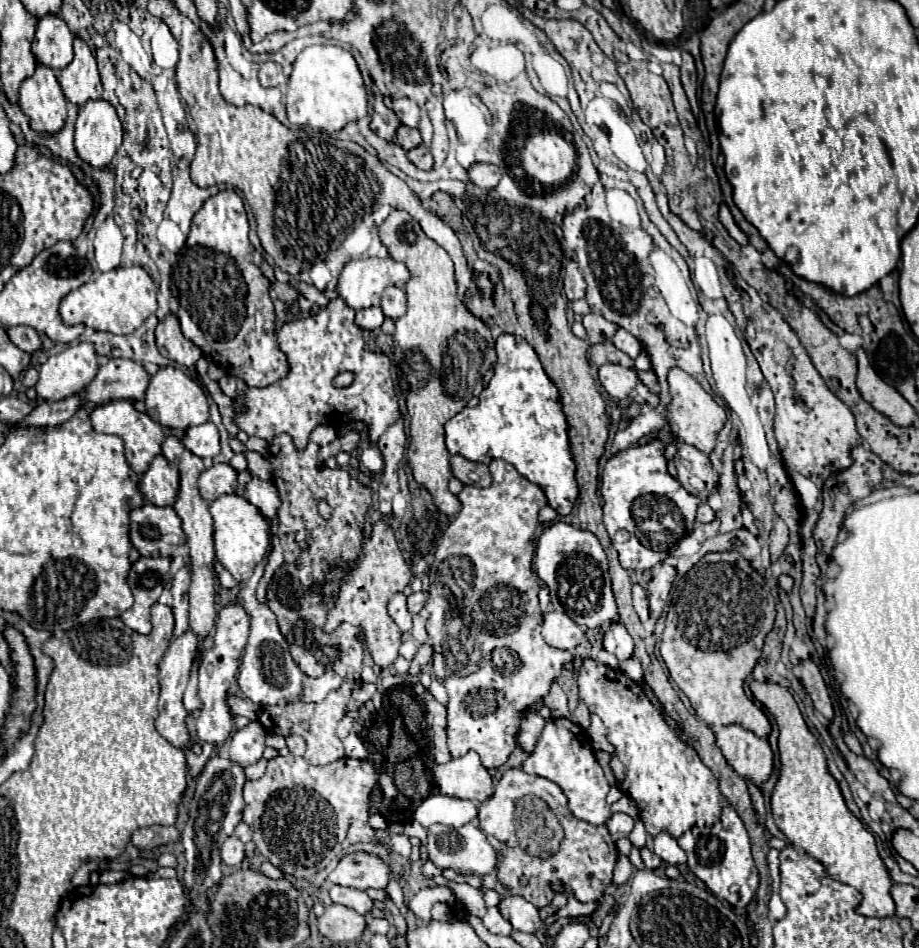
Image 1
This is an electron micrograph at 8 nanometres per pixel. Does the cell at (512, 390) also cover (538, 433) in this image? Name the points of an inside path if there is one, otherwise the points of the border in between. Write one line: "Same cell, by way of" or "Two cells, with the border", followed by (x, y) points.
Same cell, by way of (524, 413), (524, 422)

